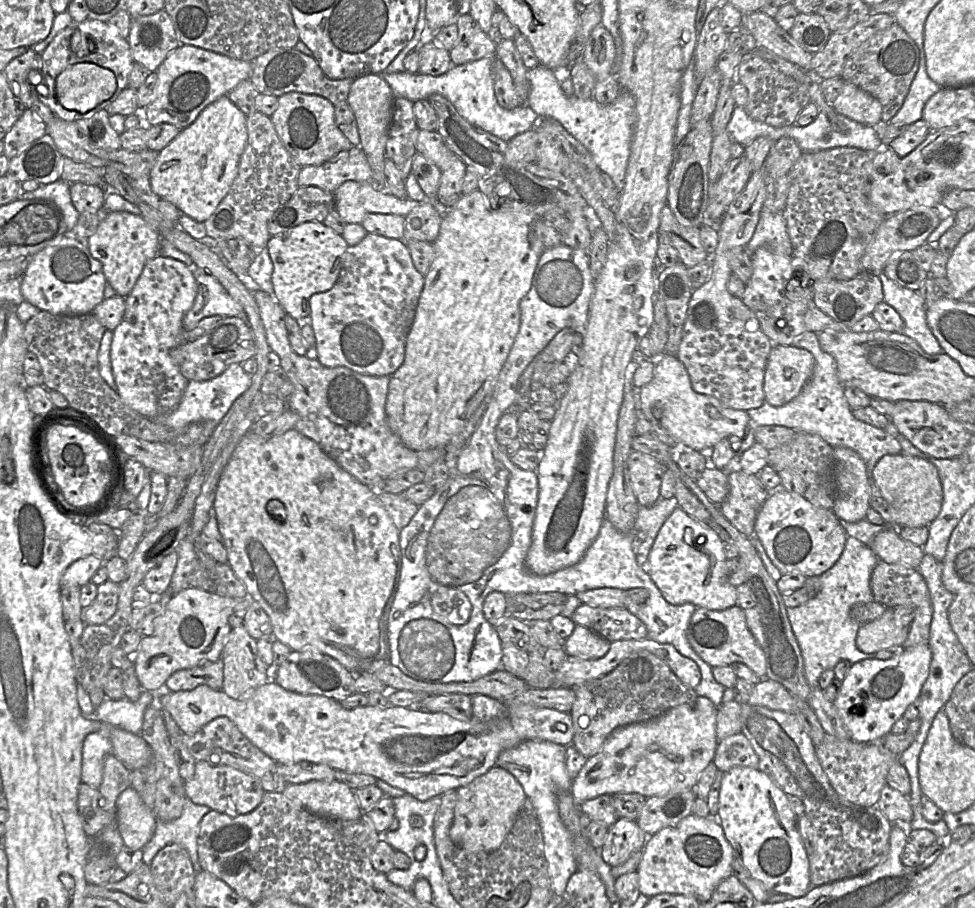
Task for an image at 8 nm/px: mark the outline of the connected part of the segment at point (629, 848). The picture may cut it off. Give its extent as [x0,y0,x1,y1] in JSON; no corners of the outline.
[600,818,648,867]

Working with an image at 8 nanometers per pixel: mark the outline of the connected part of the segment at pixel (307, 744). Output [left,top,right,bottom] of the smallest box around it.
[159,681,574,801]

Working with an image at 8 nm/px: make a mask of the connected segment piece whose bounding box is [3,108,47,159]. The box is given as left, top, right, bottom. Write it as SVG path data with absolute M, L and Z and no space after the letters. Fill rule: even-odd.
M25 108L4 137L3 154L11 159L21 153L27 145L46 133L46 123L32 109Z

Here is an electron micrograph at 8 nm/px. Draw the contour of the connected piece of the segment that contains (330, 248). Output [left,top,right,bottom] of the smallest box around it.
[267,221,347,322]

